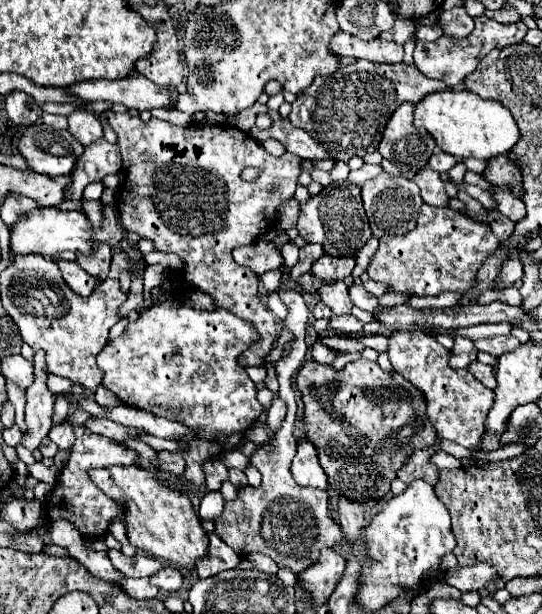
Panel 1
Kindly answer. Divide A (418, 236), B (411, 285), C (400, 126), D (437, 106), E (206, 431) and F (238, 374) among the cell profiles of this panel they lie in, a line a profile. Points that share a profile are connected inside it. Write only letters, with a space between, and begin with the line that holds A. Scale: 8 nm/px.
A B
C
D
E F

